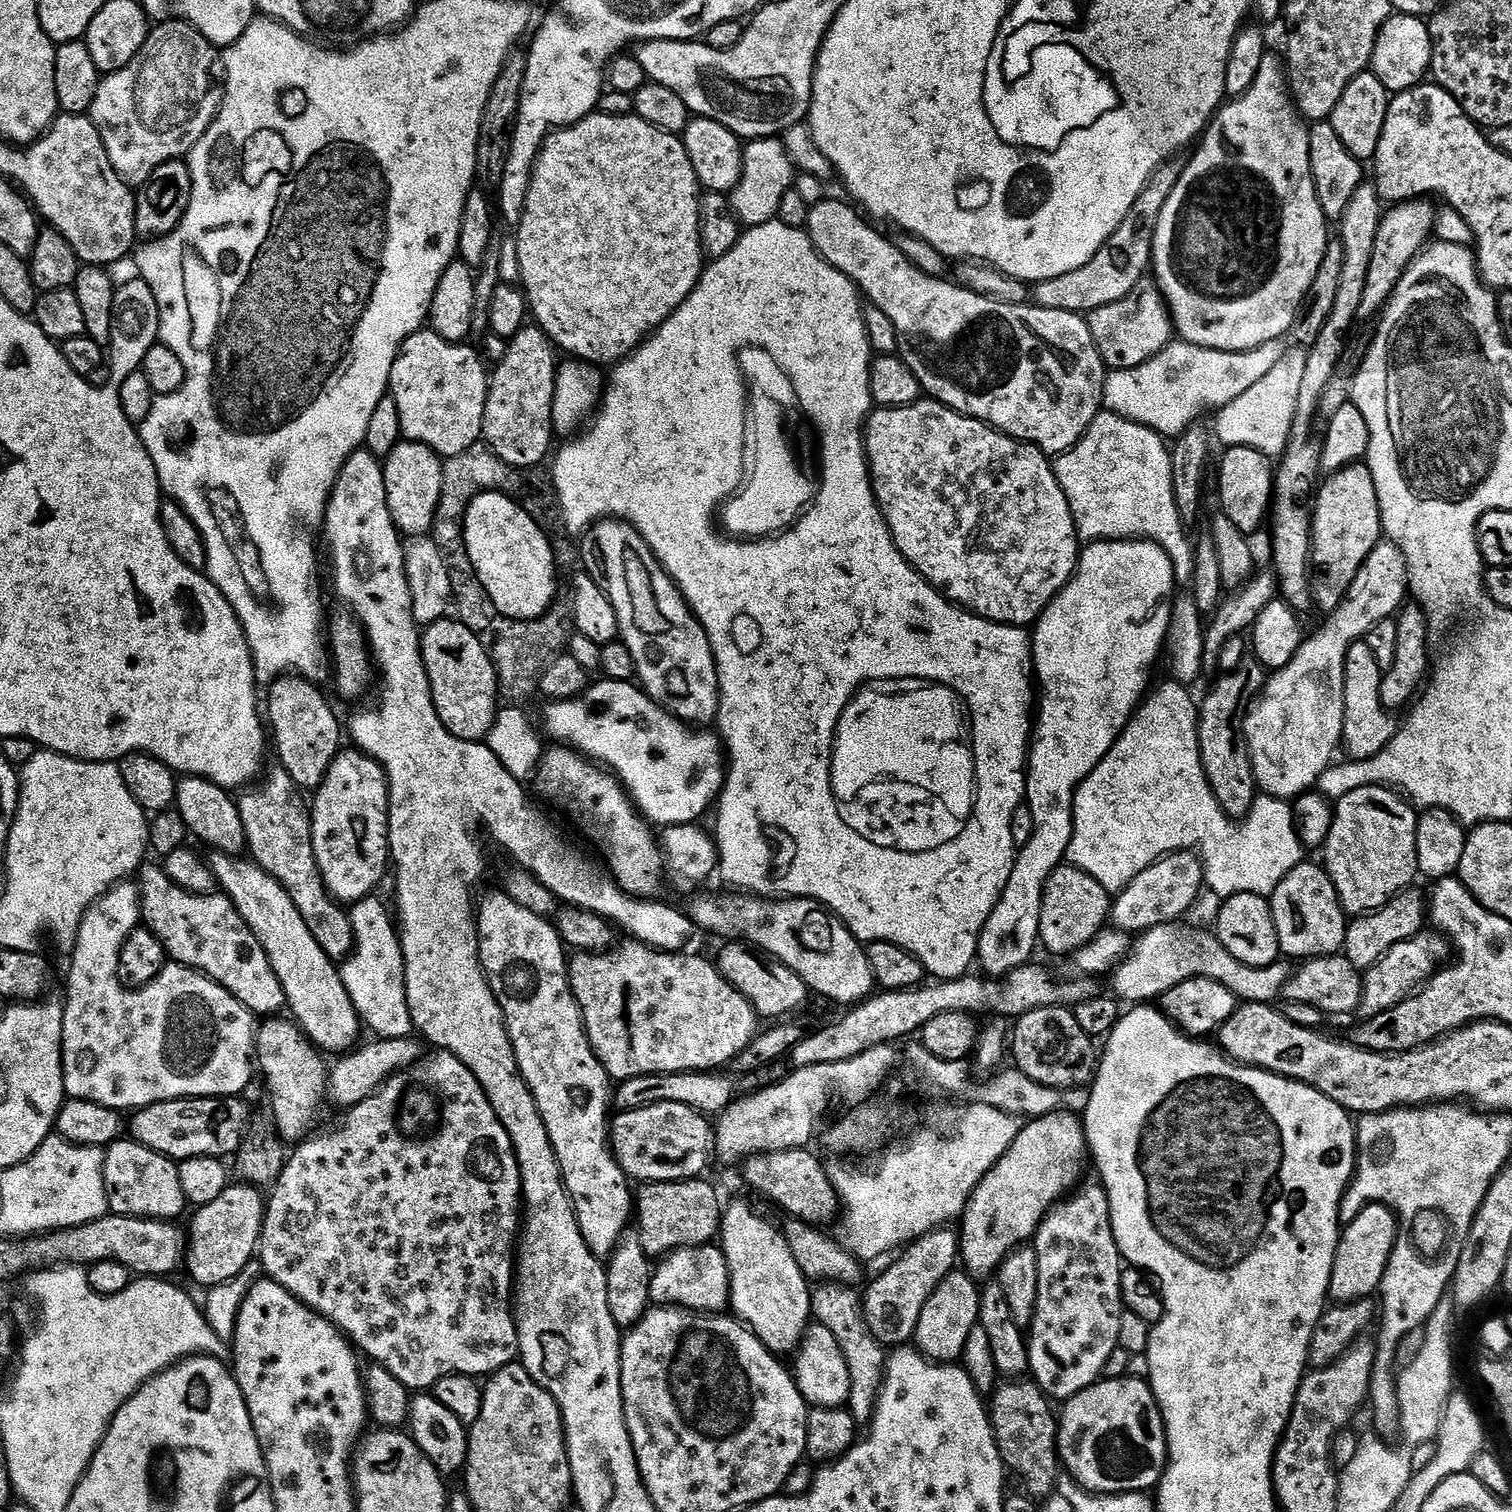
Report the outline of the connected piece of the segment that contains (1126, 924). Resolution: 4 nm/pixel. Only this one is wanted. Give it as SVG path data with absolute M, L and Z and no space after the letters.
M1172 852L1154 862L1134 882L1124 887L1123 892L1115 897L1111 923L1117 924L1124 932L1143 934L1163 924L1179 921L1196 904L1196 880L1198 884L1198 868L1192 864L1180 864L1181 853Z

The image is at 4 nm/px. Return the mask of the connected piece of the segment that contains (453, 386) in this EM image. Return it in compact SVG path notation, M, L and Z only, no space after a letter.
M421 330L415 332L414 335L400 347L400 351L396 354L396 361L392 367L392 373L388 379L390 385L390 395L394 398L394 402L398 406L398 418L400 419L400 430L405 441L413 444L424 444L427 448L433 448L436 451L437 456L441 458L447 458L449 456L457 456L462 454L466 449L473 447L481 439L484 431L484 407L488 401L488 385L490 383L489 373L484 373L486 369L485 361L482 359L481 353L476 352L472 348L468 348L467 343L462 344L450 344L446 342L437 334L437 332L431 330Z

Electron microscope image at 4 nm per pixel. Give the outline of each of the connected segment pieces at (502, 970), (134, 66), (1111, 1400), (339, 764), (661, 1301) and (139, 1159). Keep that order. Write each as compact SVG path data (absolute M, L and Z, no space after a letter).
M496 890L493 896L488 896L481 902L480 917L474 921L474 927L480 943L480 964L484 967L484 976L504 1012L504 1022L508 1025L508 1037L520 1067L520 1075L532 1091L542 1122L546 1126L546 1134L552 1143L564 1187L572 1197L572 1207L576 1210L582 1238L586 1238L593 1256L611 1257L625 1235L624 1227L633 1219L634 1188L631 1188L633 1185L628 1173L620 1167L609 1147L610 1077L596 1057L592 1043L588 1040L588 1033L584 1031L584 1018L572 992L570 960L567 955L564 957L566 945L560 939L555 923L536 912L526 910L526 906L518 906L518 902L514 902L514 898L510 898L502 890Z
M166 20L149 31L142 50L138 50L130 66L109 72L101 79L90 118L106 146L114 170L129 186L139 186L145 184L158 166L187 157L202 134L206 134L223 100L224 57L221 49L210 43L193 24Z
M1135 1374L1113 1380L1101 1378L1086 1390L1063 1401L1061 1408L1064 1409L1058 1412L1056 1434L1058 1460L1064 1463L1063 1471L1084 1491L1102 1496L1120 1496L1124 1492L1147 1493L1159 1485L1168 1464L1168 1435L1156 1404L1156 1395L1152 1393L1152 1385L1147 1379L1140 1377L1139 1380Z
M337 754L334 762L328 768L328 773L324 775L324 781L320 787L315 789L314 796L316 801L310 804L310 815L312 817L312 845L314 846L314 858L320 867L320 873L324 879L324 884L328 887L329 892L337 901L355 902L364 900L366 897L373 895L377 891L376 887L384 880L384 871L390 868L390 849L388 847L388 776L384 772L384 768L376 761L373 756L363 754L355 754L356 756L344 756L345 754Z
M715 1243L701 1248L679 1248L655 1265L650 1282L650 1301L665 1308L683 1308L697 1314L724 1314L729 1311L732 1291L730 1270L723 1247Z
M120 1138L107 1145L104 1153L104 1185L108 1207L117 1216L172 1222L186 1209L177 1161L137 1144L131 1138Z

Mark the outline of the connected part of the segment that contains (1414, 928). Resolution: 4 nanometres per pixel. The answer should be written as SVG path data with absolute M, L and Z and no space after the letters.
M1409 886L1400 892L1386 906L1367 916L1355 917L1349 923L1348 933L1344 939L1342 955L1356 968L1367 970L1373 968L1386 953L1399 949L1407 940L1412 940L1420 932L1424 920L1426 924L1426 901L1430 892L1426 887Z

